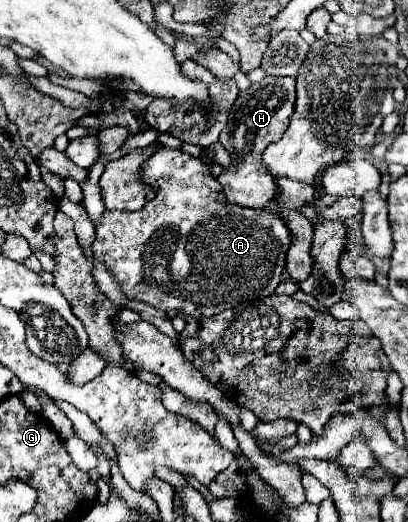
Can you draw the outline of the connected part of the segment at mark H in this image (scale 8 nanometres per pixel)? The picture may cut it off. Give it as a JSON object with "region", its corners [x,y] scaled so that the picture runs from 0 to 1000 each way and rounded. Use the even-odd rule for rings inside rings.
{"region":[[[652,146],[642,157],[613,161],[613,169],[588,176],[588,184],[578,188],[559,222],[559,238],[539,253],[539,272],[569,303],[569,318],[534,337],[534,349],[544,352],[559,387],[603,398],[647,398],[657,383],[667,383],[676,349],[657,333],[642,295],[657,276],[681,272],[696,261],[706,245],[706,226],[721,215],[721,195],[725,149],[681,146]]]}

